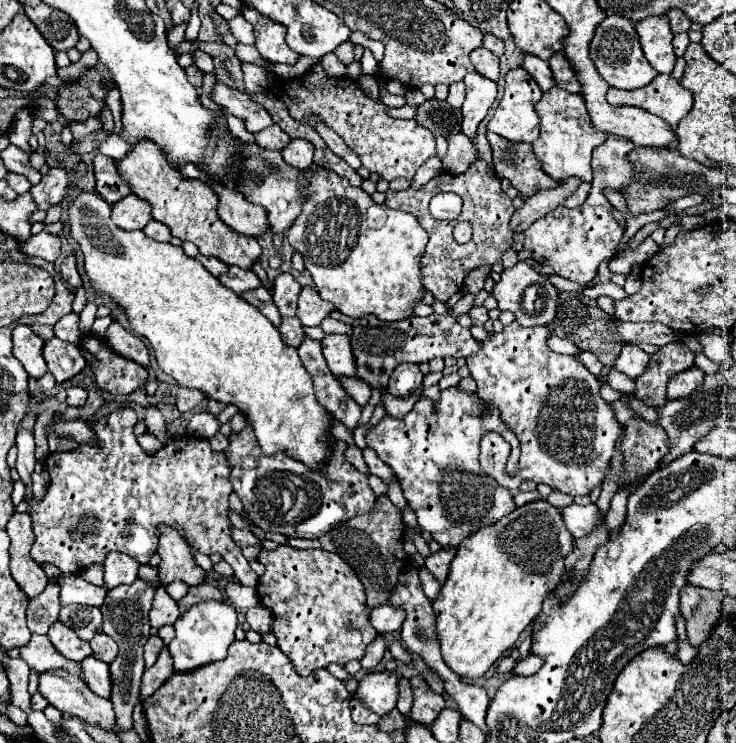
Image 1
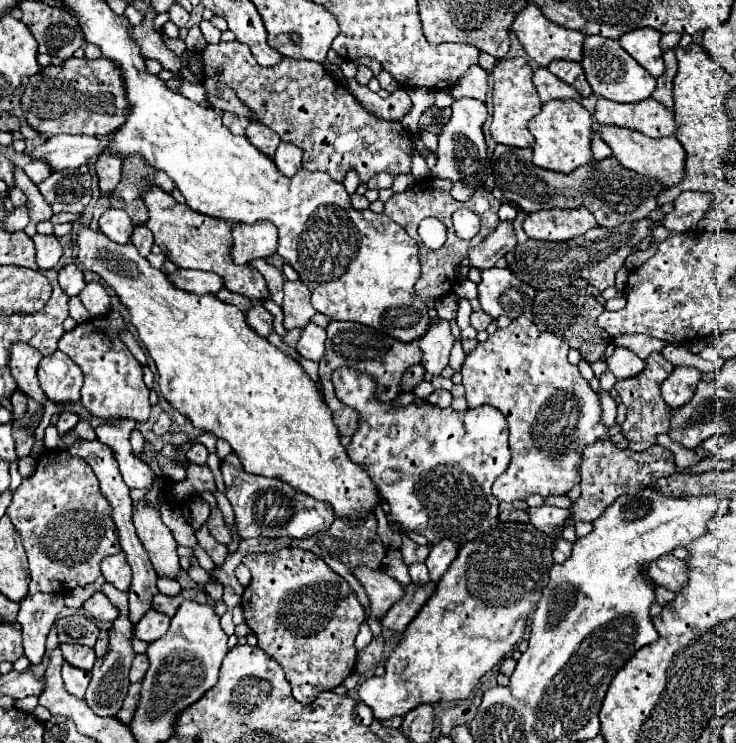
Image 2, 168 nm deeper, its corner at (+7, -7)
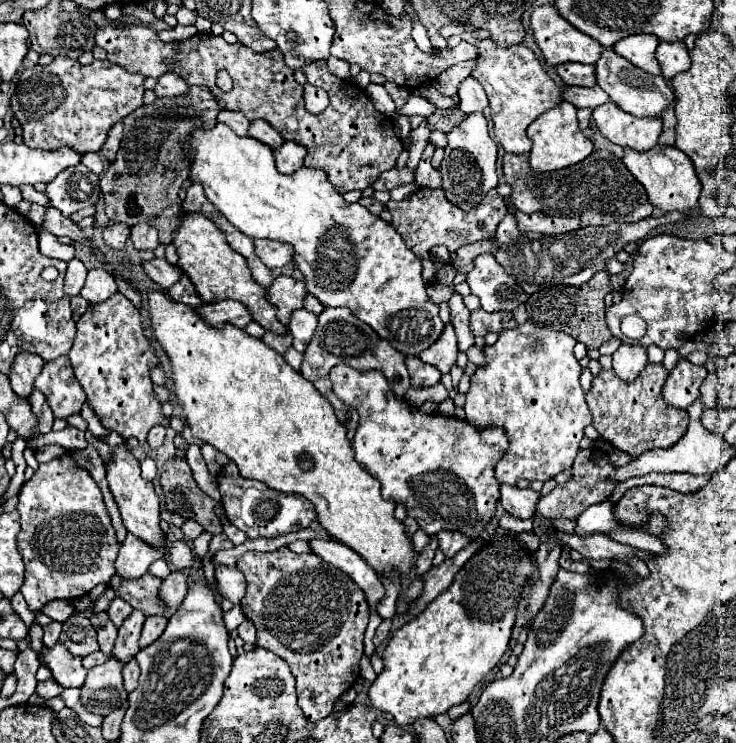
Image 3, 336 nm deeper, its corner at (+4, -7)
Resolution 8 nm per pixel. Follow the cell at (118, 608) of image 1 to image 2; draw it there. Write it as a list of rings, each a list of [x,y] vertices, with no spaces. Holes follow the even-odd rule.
[[[104,583],[100,587],[100,591],[120,609],[120,617],[112,623],[112,629],[110,629],[110,647],[108,647],[108,653],[102,657],[102,659],[96,659],[94,663],[94,669],[90,671],[92,673],[92,679],[90,679],[90,685],[86,689],[86,705],[100,717],[114,717],[118,713],[118,709],[122,707],[122,701],[126,697],[126,691],[130,687],[130,681],[128,681],[128,671],[130,671],[130,663],[134,659],[134,651],[132,651],[132,645],[130,645],[130,637],[134,633],[134,627],[130,627],[130,623],[126,623],[126,603],[128,603],[128,595],[124,591],[118,591],[114,585],[110,583]]]

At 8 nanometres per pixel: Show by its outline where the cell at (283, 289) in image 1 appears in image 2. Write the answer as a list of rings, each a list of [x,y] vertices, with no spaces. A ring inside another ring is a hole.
[[[254,261],[254,265],[250,265],[250,267],[254,267],[256,271],[262,273],[262,277],[266,279],[268,289],[272,293],[272,301],[278,303],[278,305],[282,305],[282,285],[284,285],[282,273],[274,265],[270,265],[266,261]]]

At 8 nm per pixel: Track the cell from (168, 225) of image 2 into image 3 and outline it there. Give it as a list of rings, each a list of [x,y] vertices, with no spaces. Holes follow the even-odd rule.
[[[181,213],[179,231],[173,233],[171,243],[177,249],[177,257],[179,257],[177,267],[191,279],[191,283],[195,285],[195,289],[203,301],[207,301],[207,303],[221,301],[221,299],[241,301],[251,311],[253,319],[259,325],[263,325],[267,331],[275,331],[281,335],[285,333],[285,327],[277,321],[277,307],[273,307],[273,303],[269,303],[269,299],[267,299],[267,289],[261,287],[251,277],[245,257],[229,247],[225,233],[213,221],[197,215],[197,213]]]

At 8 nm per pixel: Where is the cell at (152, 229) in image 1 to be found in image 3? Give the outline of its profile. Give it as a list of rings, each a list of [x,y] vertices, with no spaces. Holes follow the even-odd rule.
[[[139,223],[133,227],[131,231],[131,241],[135,245],[137,251],[155,251],[155,247],[159,245],[159,239],[157,239],[157,229],[147,225],[147,223]]]

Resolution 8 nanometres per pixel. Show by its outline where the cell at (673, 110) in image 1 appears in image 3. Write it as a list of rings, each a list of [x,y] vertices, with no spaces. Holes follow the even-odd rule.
[[[613,101],[593,111],[593,123],[611,143],[633,147],[637,151],[653,149],[663,127],[663,119],[639,119],[627,115]]]

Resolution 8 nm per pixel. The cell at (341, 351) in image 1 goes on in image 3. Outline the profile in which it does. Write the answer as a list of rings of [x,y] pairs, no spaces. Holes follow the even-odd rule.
[[[307,309],[293,311],[289,331],[293,335],[293,347],[299,353],[305,353],[305,347],[309,345],[309,339],[313,339],[315,329],[317,329],[317,315],[309,313]]]

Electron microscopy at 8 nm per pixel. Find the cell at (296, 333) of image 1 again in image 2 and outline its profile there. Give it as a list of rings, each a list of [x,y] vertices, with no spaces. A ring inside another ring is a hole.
[[[252,305],[246,313],[246,323],[262,337],[266,337],[272,331],[272,315],[262,305]]]

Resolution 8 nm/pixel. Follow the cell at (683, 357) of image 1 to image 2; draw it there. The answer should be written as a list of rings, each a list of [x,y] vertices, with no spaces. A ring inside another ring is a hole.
[[[652,353],[646,359],[646,369],[632,377],[632,379],[622,379],[616,381],[614,389],[618,391],[618,397],[622,399],[622,403],[626,405],[626,421],[622,425],[622,433],[628,439],[628,449],[630,451],[644,451],[652,445],[656,445],[656,435],[668,433],[670,431],[670,419],[674,415],[674,409],[670,409],[664,399],[660,397],[660,385],[662,381],[670,375],[670,371],[674,369],[672,363],[668,363],[662,353]]]

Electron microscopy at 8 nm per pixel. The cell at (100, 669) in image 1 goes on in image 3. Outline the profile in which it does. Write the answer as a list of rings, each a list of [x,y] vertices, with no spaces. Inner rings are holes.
[[[57,643],[51,649],[45,647],[43,649],[43,661],[51,669],[53,679],[59,685],[63,685],[63,687],[77,687],[77,689],[83,687],[87,669],[83,669],[81,659],[77,659],[77,655],[71,655],[71,651],[61,647],[61,643]]]

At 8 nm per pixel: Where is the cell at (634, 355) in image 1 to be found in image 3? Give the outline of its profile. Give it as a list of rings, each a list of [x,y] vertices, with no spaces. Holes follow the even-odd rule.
[[[619,345],[613,353],[613,371],[623,381],[637,379],[647,363],[647,351],[641,345]]]

